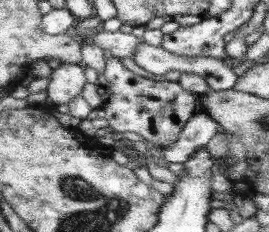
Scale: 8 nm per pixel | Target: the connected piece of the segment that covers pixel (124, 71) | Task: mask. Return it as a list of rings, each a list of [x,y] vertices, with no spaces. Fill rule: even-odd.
[[[109,56],[106,70],[99,73],[98,81],[106,98],[104,109],[110,129],[118,137],[139,137],[166,148],[181,139],[185,126],[200,111],[201,95],[186,90],[180,81],[156,81],[135,74],[119,56]]]

